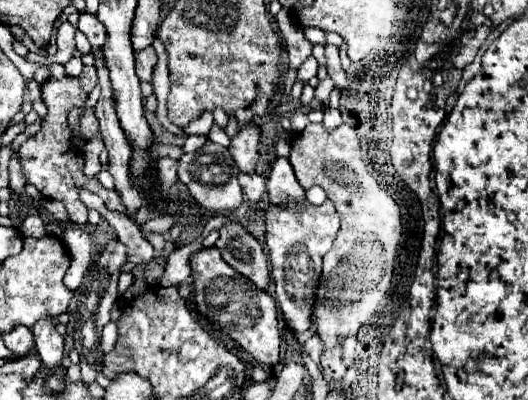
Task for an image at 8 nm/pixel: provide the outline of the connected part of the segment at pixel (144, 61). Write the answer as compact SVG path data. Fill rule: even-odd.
M148 46L146 50L136 54L136 74L142 82L152 82L156 62L158 62L158 54L152 46Z

